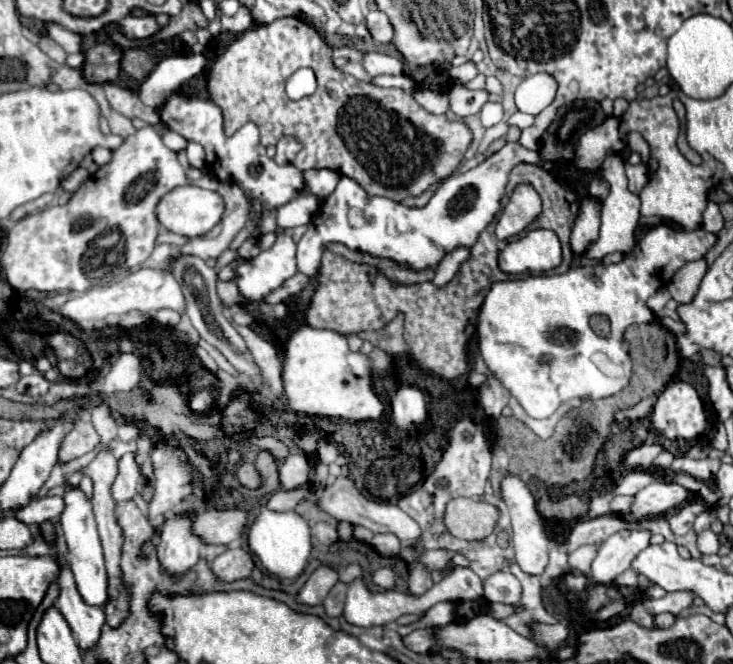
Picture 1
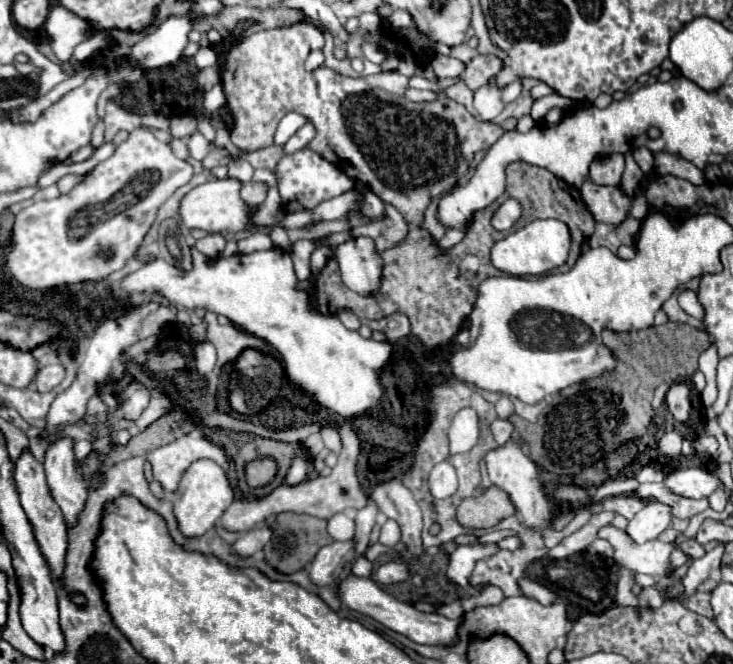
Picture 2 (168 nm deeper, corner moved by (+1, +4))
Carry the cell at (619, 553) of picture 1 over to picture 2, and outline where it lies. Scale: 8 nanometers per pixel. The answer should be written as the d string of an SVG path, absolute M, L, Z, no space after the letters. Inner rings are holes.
M649 501L627 525L625 533L635 543L645 543L651 539L657 539L659 533L663 533L671 523L669 507L659 501Z

